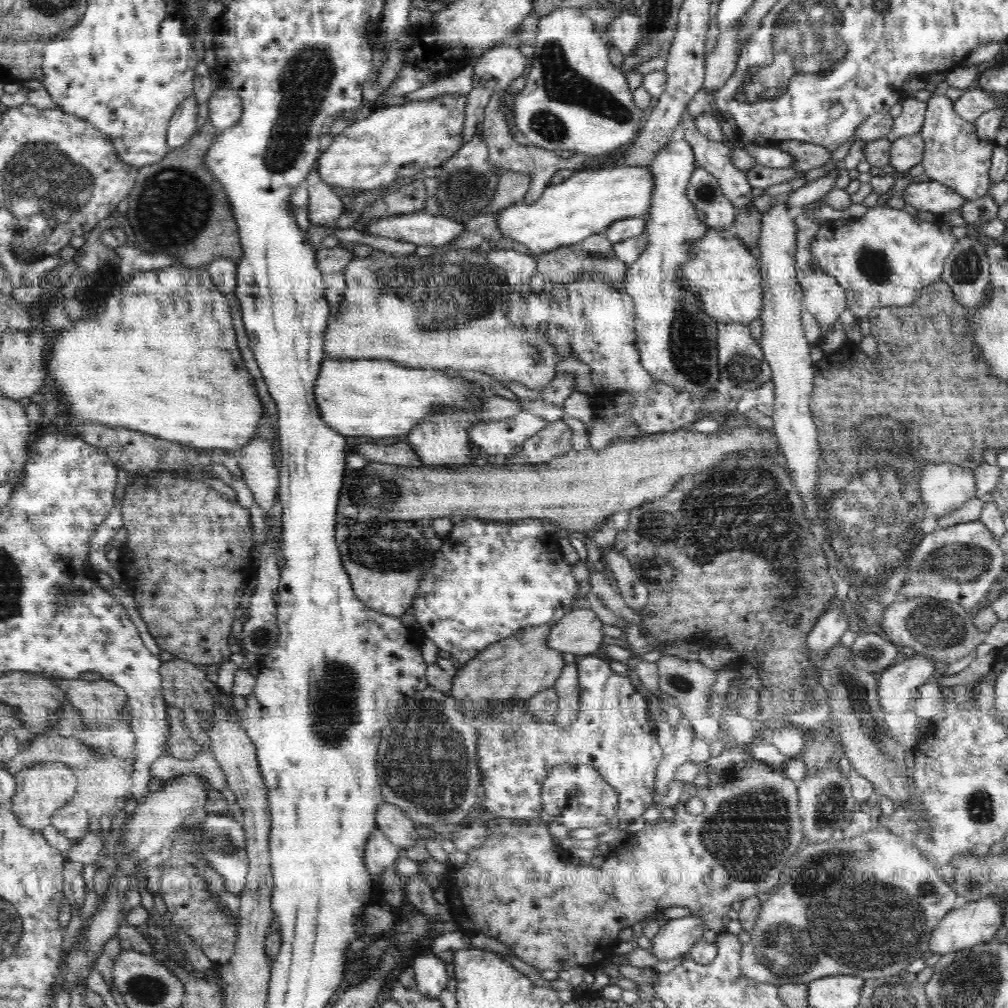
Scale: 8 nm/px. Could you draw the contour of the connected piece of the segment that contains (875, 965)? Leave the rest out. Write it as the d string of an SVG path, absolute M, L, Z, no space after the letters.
M883 826L871 827L868 832L864 832L860 836L844 838L841 841L830 838L826 842L803 843L802 847L791 857L787 866L788 882L783 886L775 887L770 892L769 899L763 902L758 920L751 933L752 938L746 946L743 946L740 958L740 971L744 973L746 978L761 983L770 983L777 987L788 983L809 983L819 978L838 974L856 975L865 980L898 975L905 971L909 962L920 958L924 952L929 952L928 946L930 946L932 932L936 930L938 923L961 902L955 889L942 879L940 869L928 862L928 859L920 854L915 846L904 842L903 838L892 834L891 830Z

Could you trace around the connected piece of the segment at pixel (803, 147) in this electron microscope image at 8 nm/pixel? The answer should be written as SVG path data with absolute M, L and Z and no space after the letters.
M777 141L776 148L793 156L794 171L807 172L830 162L831 152L823 146L802 141Z

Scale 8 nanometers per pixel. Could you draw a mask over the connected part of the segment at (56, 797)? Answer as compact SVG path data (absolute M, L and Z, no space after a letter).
M36 762L20 772L14 773L16 793L12 810L19 823L30 831L40 831L52 824L51 816L70 802L77 792L77 779L72 767L62 762Z

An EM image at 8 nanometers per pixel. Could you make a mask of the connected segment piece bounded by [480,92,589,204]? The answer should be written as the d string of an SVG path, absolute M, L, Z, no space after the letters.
M498 92L492 94L492 98L490 98L489 103L485 106L481 125L482 130L480 134L482 134L486 141L489 152L488 161L492 165L500 167L500 169L506 172L513 171L522 175L532 175L531 186L521 199L522 202L526 202L527 204L532 204L532 202L536 202L540 198L546 186L550 184L552 176L557 171L563 168L582 170L586 166L586 163L589 162L585 154L572 154L569 159L563 159L553 152L548 152L548 150L538 148L538 146L534 146L533 144L525 147L524 141L521 138L514 137L508 128L504 113L500 111L500 95L498 95Z

